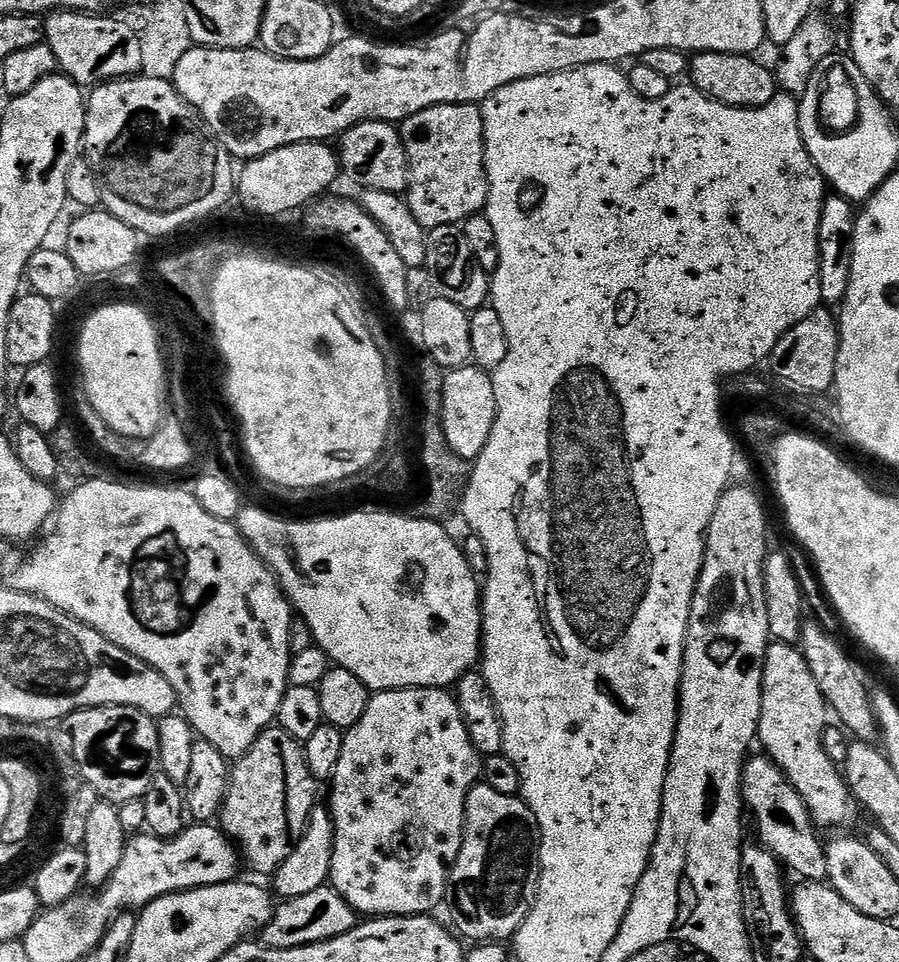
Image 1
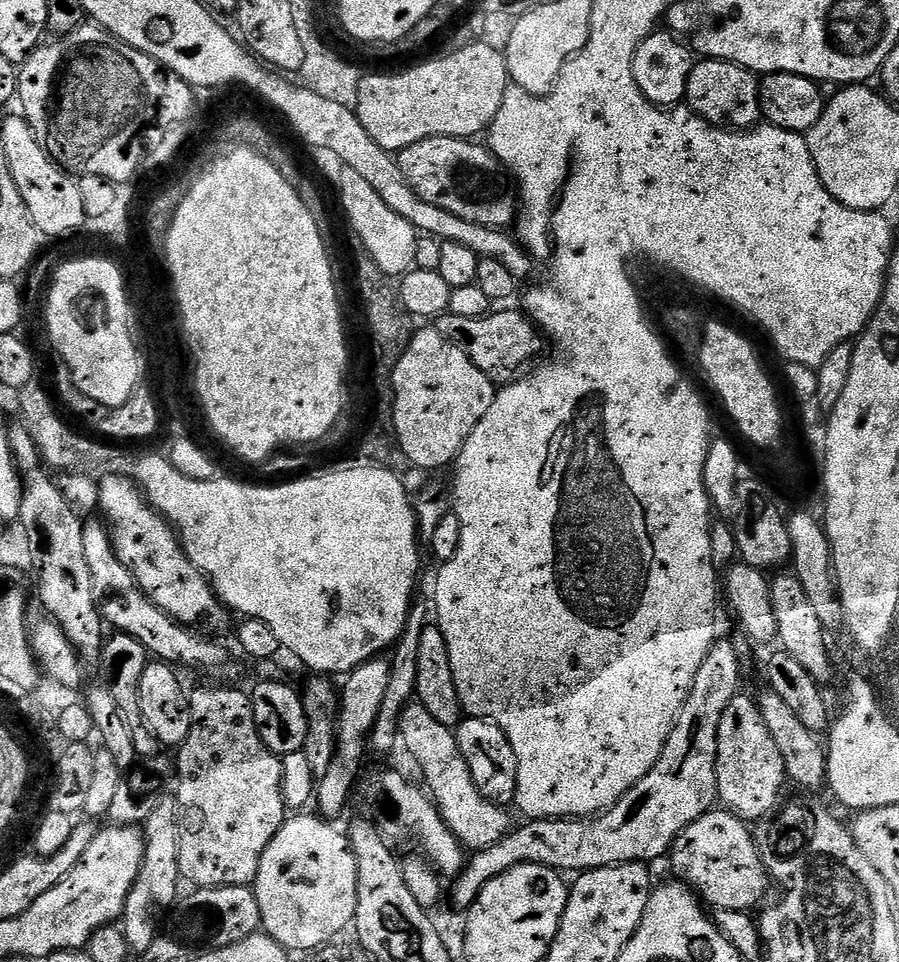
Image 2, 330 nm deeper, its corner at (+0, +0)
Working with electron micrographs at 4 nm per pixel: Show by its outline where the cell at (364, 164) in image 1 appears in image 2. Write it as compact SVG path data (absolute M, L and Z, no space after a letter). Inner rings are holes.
M426 138L401 150L398 154L400 169L406 182L426 202L467 222L507 229L515 225L518 219L518 192L513 177L503 162L492 153L491 147L475 143L478 142L472 138Z

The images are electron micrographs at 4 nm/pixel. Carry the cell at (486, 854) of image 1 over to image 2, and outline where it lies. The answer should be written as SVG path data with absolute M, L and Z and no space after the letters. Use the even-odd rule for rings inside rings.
M412 702L401 716L399 739L402 748L404 746L412 755L413 762L420 767L424 775L423 787L435 802L440 816L465 849L489 848L507 835L510 831L508 816L504 813L507 811L493 800L487 800L478 790L470 774L470 766L466 766L466 758L462 758L462 750L458 750L453 729L442 726L442 722L431 716L430 710L426 710L419 702Z

